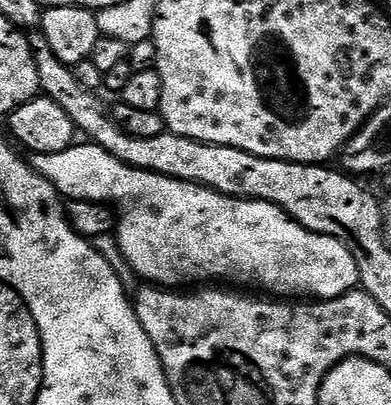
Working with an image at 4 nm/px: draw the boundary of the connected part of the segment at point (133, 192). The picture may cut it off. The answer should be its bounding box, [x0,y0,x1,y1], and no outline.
[30,143,359,302]

